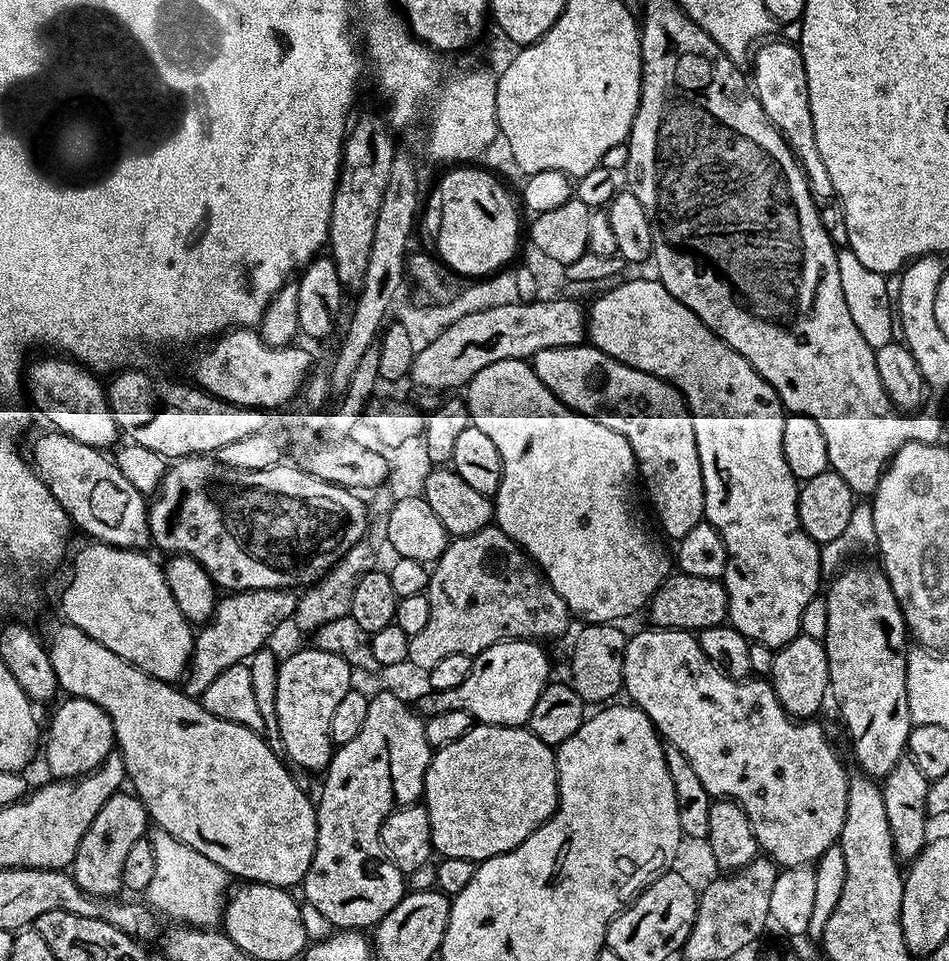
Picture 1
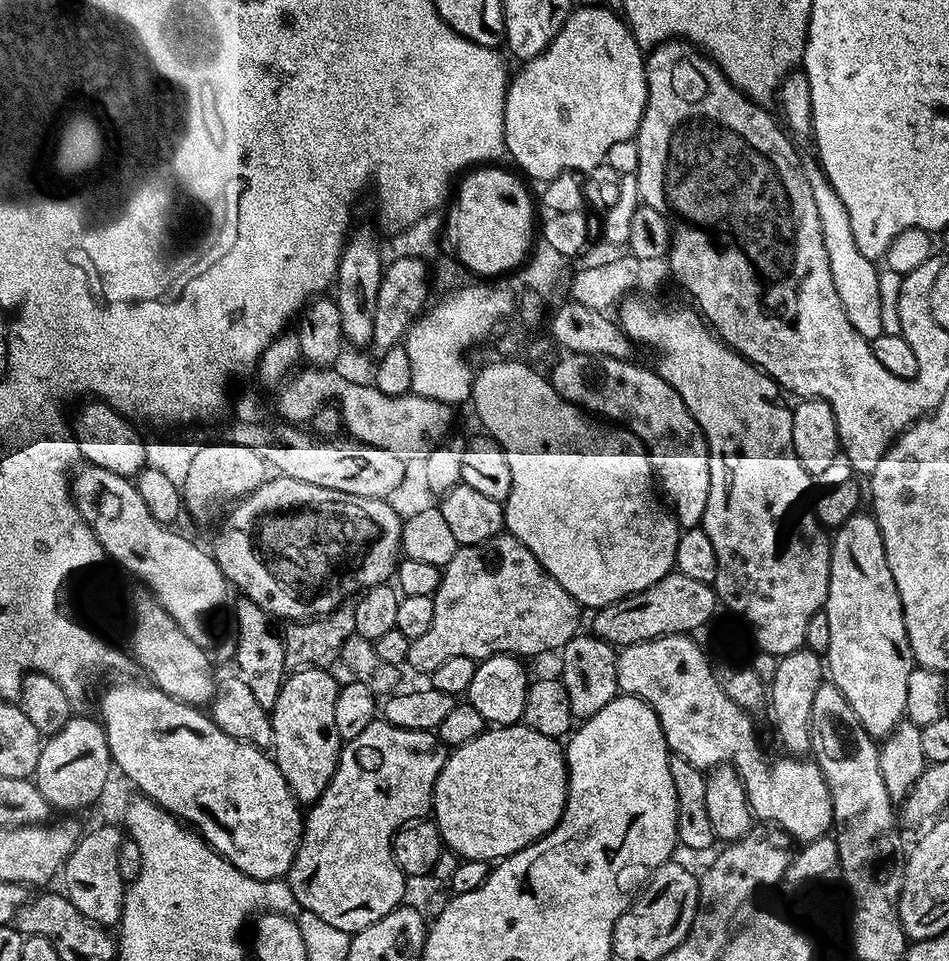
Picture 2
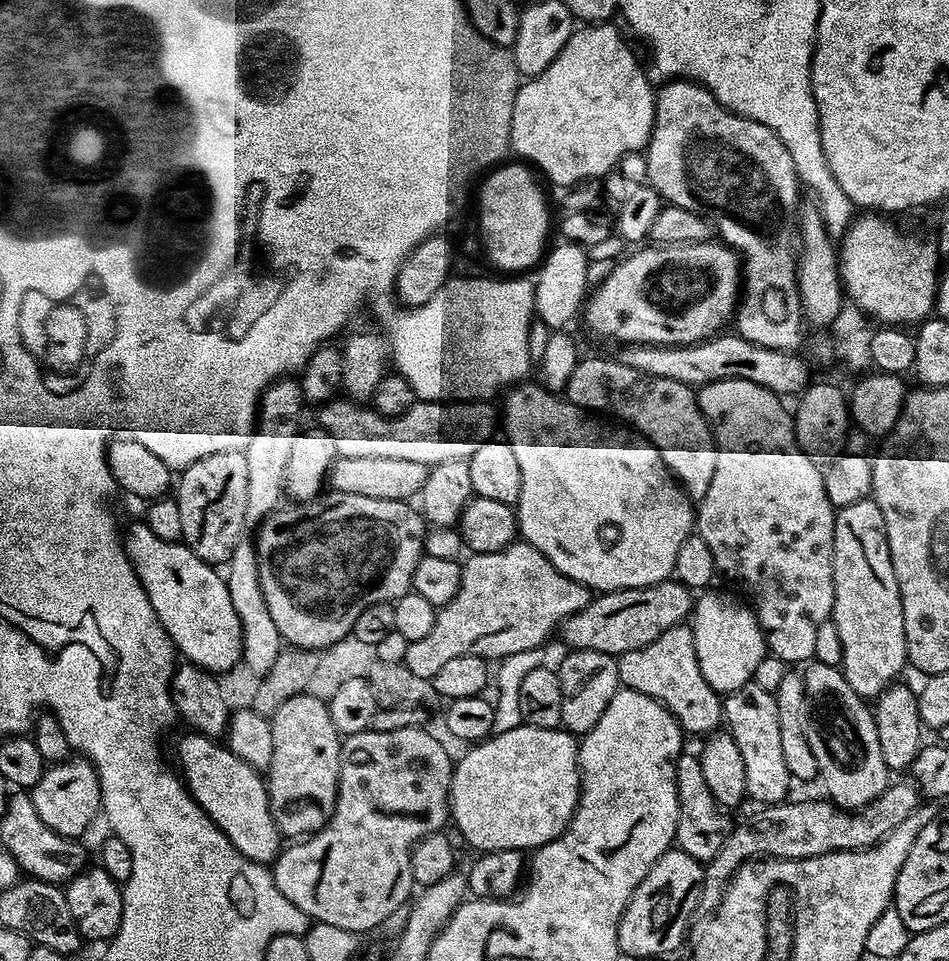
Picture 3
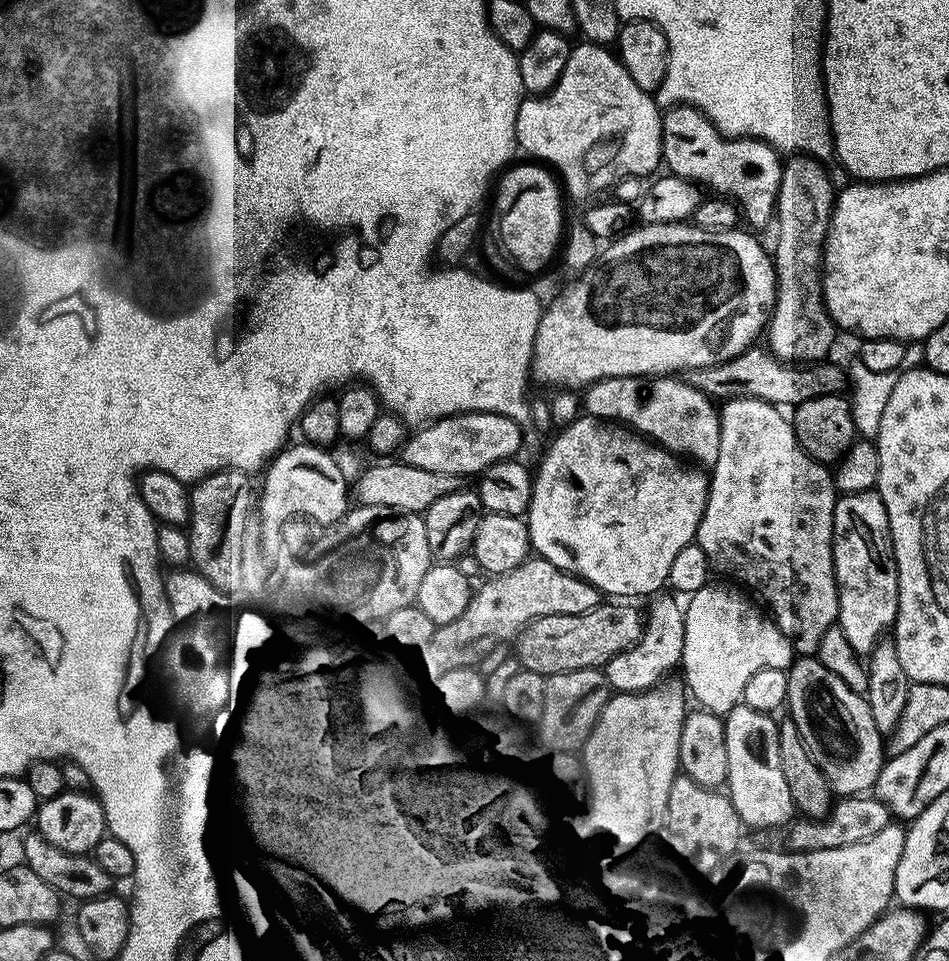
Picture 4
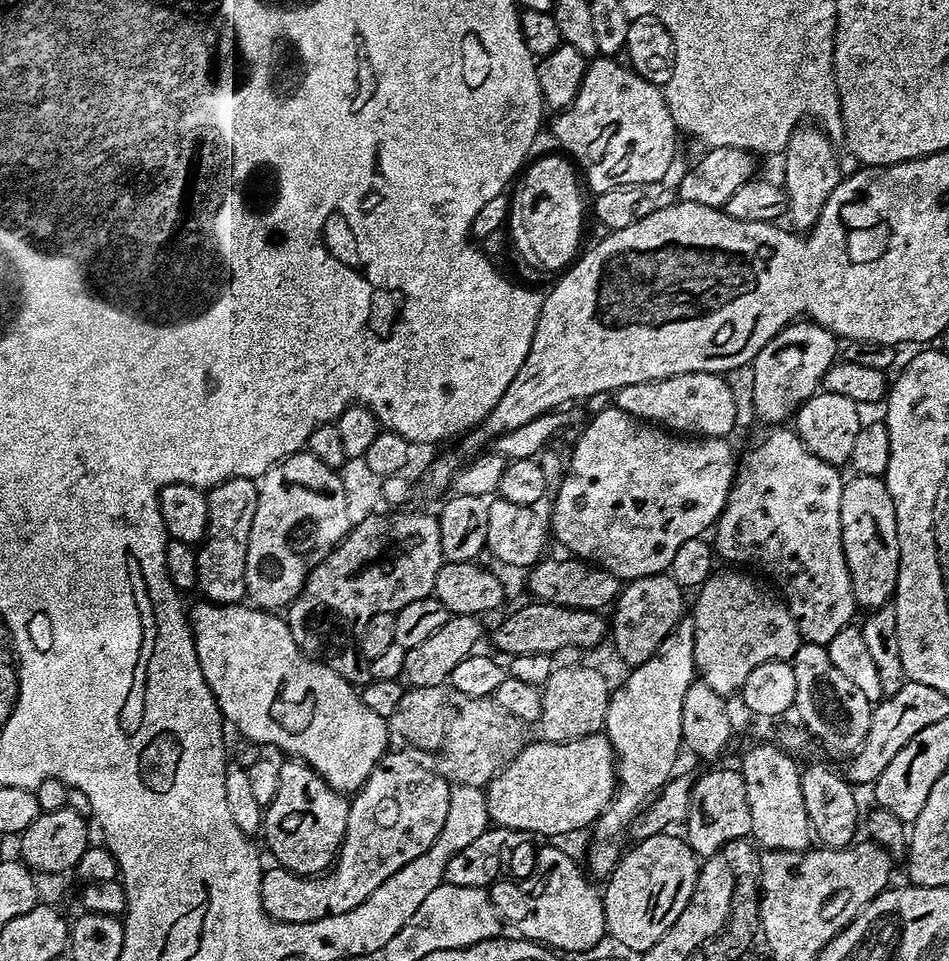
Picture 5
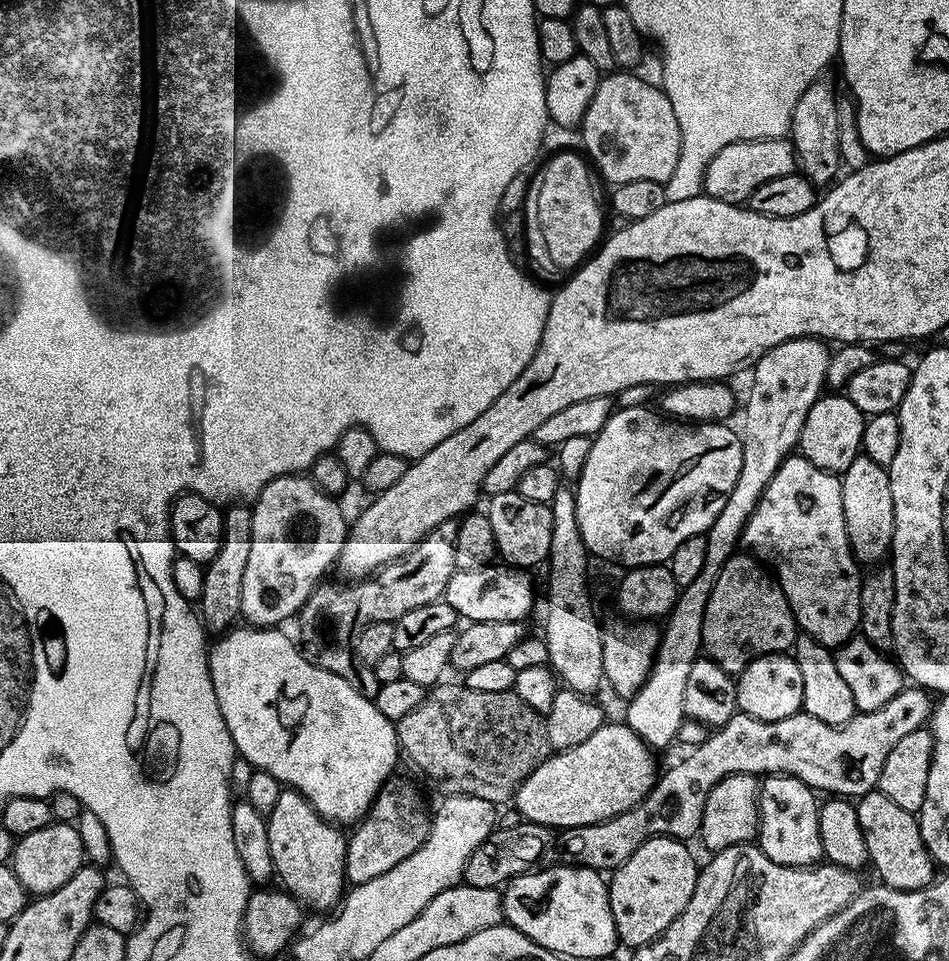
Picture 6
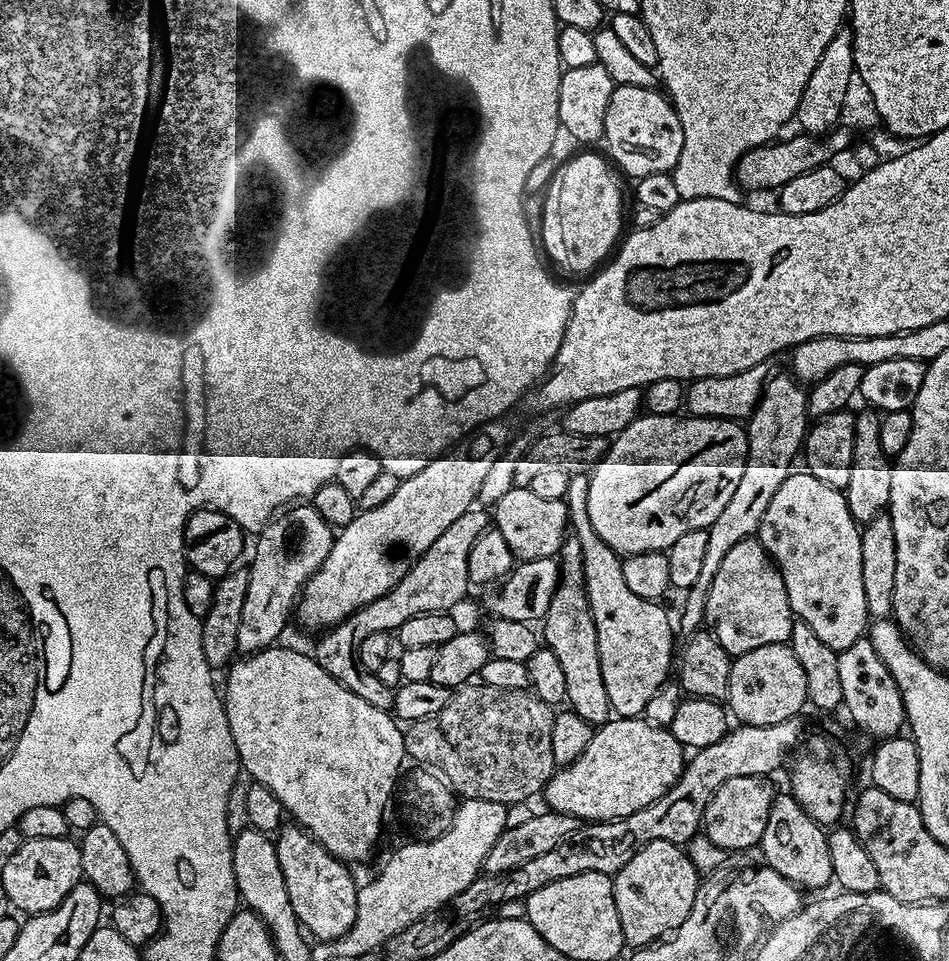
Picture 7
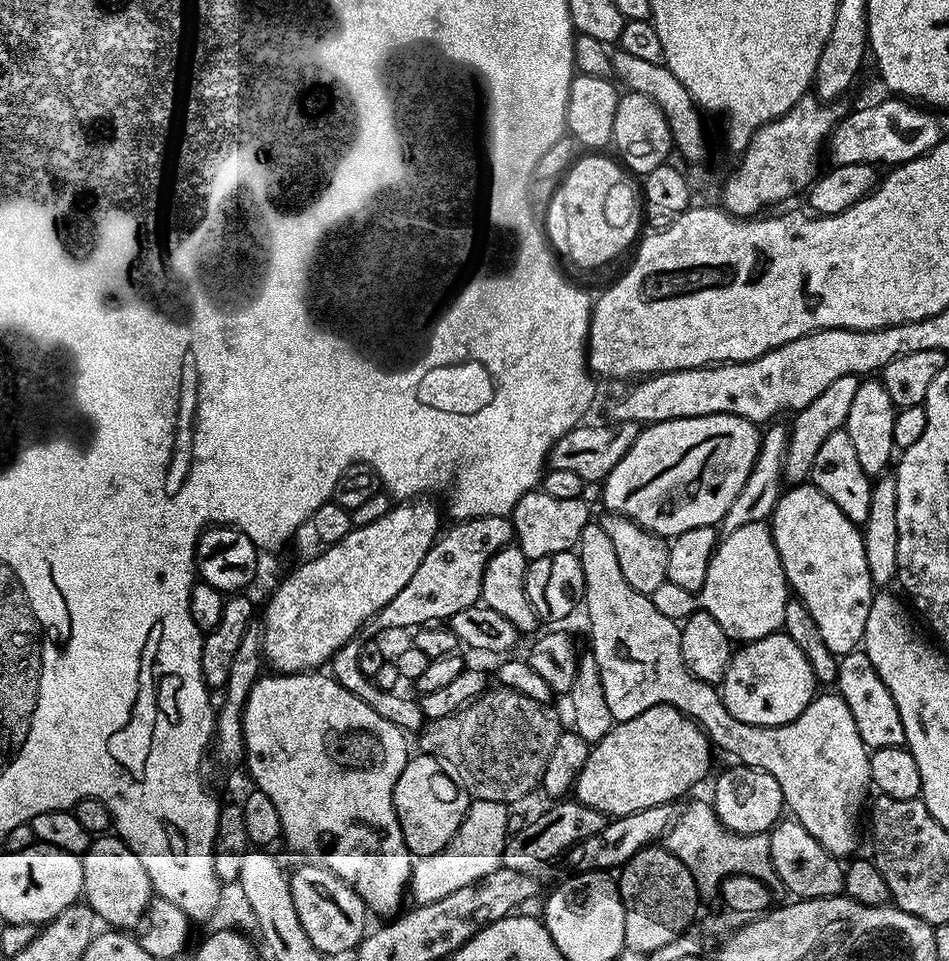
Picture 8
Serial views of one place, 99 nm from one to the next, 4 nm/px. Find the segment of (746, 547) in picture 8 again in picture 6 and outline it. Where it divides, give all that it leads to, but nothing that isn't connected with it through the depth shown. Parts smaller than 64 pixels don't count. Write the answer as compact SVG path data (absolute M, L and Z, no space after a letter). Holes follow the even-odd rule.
M745 553L727 560L718 576L703 618L703 649L727 672L738 674L750 661L789 651L796 641L798 625L779 585L762 576L761 565Z

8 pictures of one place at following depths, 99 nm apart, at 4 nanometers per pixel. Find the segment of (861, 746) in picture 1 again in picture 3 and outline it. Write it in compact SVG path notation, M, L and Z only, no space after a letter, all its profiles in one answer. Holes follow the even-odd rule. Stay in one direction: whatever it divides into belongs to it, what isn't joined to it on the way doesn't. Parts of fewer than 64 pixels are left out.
M869 498L839 509L832 543L834 606L831 620L842 638L840 664L846 682L860 696L875 698L897 679L908 664L906 630L898 578L890 558L886 522L875 500Z

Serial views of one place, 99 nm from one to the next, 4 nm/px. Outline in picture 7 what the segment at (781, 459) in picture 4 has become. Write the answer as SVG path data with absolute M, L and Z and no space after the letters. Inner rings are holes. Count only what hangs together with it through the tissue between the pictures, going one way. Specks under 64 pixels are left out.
M796 470L793 471L791 476L786 478L786 482L782 482L782 486L778 486L778 491L774 494L774 499L770 502L770 506L766 506L766 514L762 514L762 522L758 533L761 546L770 555L772 562L779 569L782 582L785 583L785 590L793 616L797 620L806 622L806 626L810 626L810 630L814 630L814 634L818 634L818 638L822 638L822 642L826 642L826 646L833 648L837 654L846 646L854 646L854 642L861 640L870 624L870 617L866 610L866 593L862 590L861 531L861 525L857 524L856 519L850 514L848 497L841 489L834 486L826 486L826 482L818 482L818 478L811 476L807 470Z

